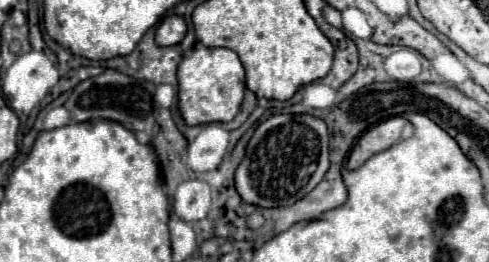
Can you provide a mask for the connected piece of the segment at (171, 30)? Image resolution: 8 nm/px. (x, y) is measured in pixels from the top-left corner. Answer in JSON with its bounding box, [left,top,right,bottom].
[156,16,186,46]

